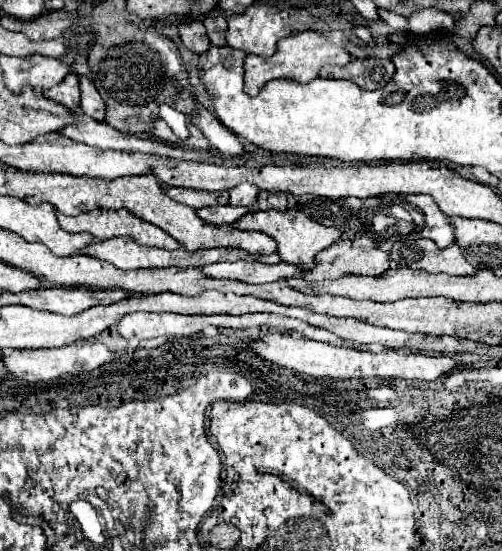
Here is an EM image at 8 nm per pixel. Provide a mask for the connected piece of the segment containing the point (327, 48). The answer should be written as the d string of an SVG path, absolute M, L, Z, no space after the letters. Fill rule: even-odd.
M331 29L329 33L319 33L319 31L307 31L299 35L285 37L279 41L279 49L275 57L259 57L259 55L249 55L245 61L245 89L247 93L255 95L267 81L271 79L293 79L297 83L309 83L315 77L319 77L319 71L323 65L339 65L345 67L351 63L355 57L347 51L349 39L343 35L339 29Z

